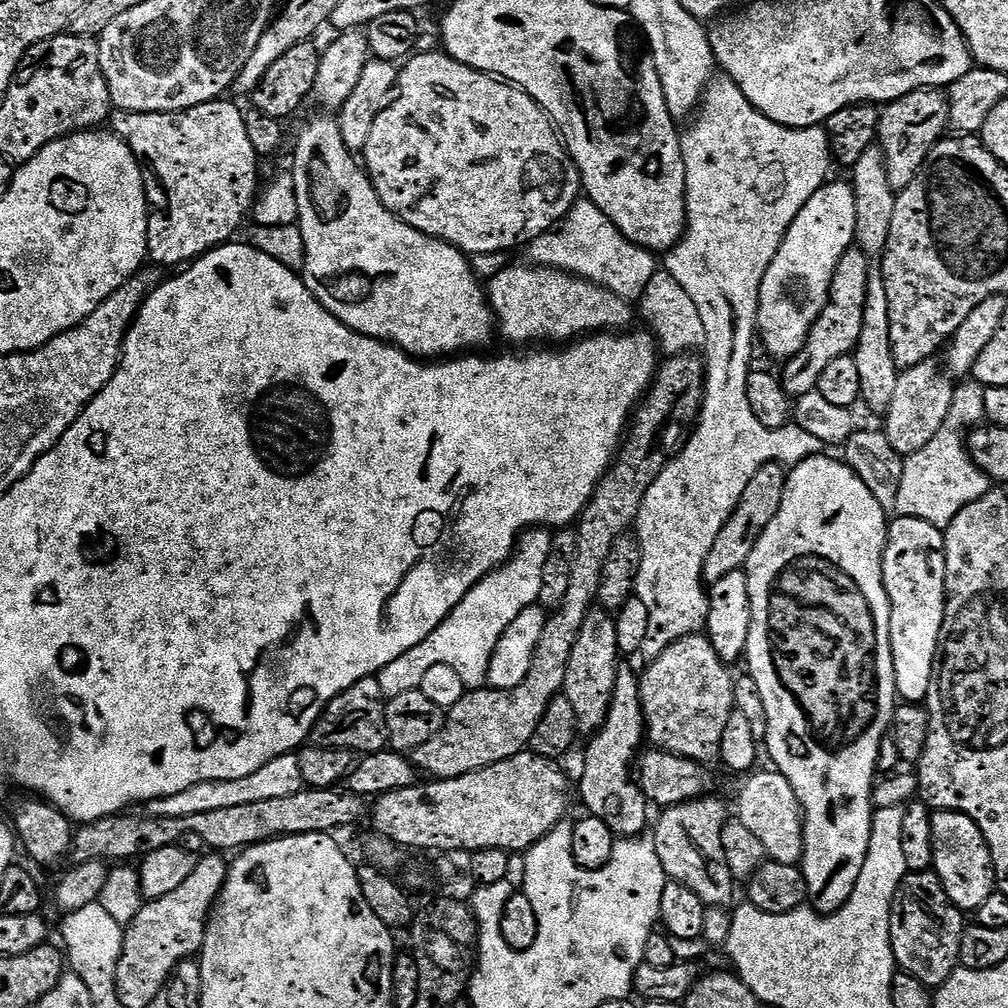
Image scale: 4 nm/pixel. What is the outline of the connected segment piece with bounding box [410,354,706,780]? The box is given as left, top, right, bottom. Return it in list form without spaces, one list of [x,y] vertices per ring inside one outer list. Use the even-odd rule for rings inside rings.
[[[696,354],[669,355],[664,361],[657,367],[655,377],[642,403],[635,409],[630,431],[612,467],[596,485],[592,501],[584,507],[584,513],[580,515],[575,525],[576,549],[571,559],[570,586],[562,606],[555,608],[548,616],[546,626],[542,630],[542,638],[538,638],[538,646],[534,650],[530,674],[521,684],[514,686],[511,690],[498,690],[485,686],[465,691],[464,697],[453,708],[447,709],[444,729],[434,734],[430,742],[422,742],[422,746],[418,746],[410,754],[412,763],[423,775],[425,772],[425,777],[438,780],[458,778],[462,774],[470,774],[474,770],[485,768],[494,762],[502,762],[514,754],[525,751],[530,738],[534,738],[534,730],[538,730],[538,722],[542,722],[542,714],[546,714],[546,706],[550,706],[555,696],[563,693],[566,666],[570,666],[570,650],[574,650],[574,642],[578,642],[578,630],[582,630],[582,622],[586,622],[586,614],[597,603],[600,595],[602,566],[606,566],[606,558],[610,558],[610,550],[616,539],[625,535],[635,525],[636,516],[640,513],[642,506],[642,498],[646,498],[646,490],[650,490],[654,478],[658,478],[658,474],[664,469],[666,455],[664,456],[664,448],[660,445],[660,427],[675,414],[676,407],[684,400],[684,394],[690,393],[695,386],[697,389],[706,372],[705,361]]]

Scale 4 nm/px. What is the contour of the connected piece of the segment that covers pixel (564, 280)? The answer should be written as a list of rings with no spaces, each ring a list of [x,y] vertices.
[[[510,266],[498,271],[486,284],[486,291],[488,294],[488,302],[492,305],[492,310],[494,313],[495,323],[498,325],[498,332],[505,336],[508,340],[513,340],[516,346],[528,346],[531,340],[564,340],[560,342],[572,342],[577,338],[587,337],[589,334],[599,333],[601,330],[624,330],[629,327],[628,324],[632,320],[632,314],[634,318],[634,308],[629,301],[622,299],[620,296],[616,296],[610,290],[606,290],[602,286],[597,284],[591,284],[587,280],[582,280],[580,277],[576,277],[571,273],[561,272],[557,268],[541,268],[539,266],[527,266],[524,268],[522,266]]]

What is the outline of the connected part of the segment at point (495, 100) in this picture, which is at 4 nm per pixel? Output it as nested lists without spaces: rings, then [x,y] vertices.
[[[443,51],[422,52],[413,55],[400,68],[400,86],[396,93],[396,100],[389,108],[382,110],[382,114],[378,114],[374,122],[374,130],[370,130],[370,138],[362,153],[363,167],[368,177],[372,179],[378,198],[397,218],[414,226],[419,232],[436,236],[439,240],[444,240],[447,244],[452,244],[461,252],[471,254],[473,257],[488,256],[491,252],[504,252],[507,248],[518,247],[519,244],[524,246],[544,232],[551,232],[576,203],[581,195],[582,185],[580,173],[576,171],[576,164],[568,155],[568,150],[564,147],[548,115],[520,88],[490,76],[486,72],[474,70]]]

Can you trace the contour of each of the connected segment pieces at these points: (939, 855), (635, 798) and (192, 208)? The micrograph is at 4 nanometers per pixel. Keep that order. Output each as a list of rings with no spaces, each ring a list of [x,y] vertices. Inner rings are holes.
[[[933,811],[932,825],[934,826],[934,862],[932,868],[936,877],[942,882],[950,902],[954,902],[956,908],[965,914],[975,913],[976,908],[982,906],[982,902],[986,902],[986,898],[990,898],[992,892],[997,891],[996,871],[992,868],[992,855],[988,849],[986,838],[982,834],[982,830],[978,830],[974,821],[961,812]]]
[[[627,666],[621,667],[616,674],[614,682],[614,694],[610,698],[610,710],[606,714],[606,722],[602,722],[600,729],[587,741],[588,749],[584,752],[584,777],[580,780],[580,800],[585,804],[587,815],[594,818],[602,818],[606,826],[618,838],[631,838],[641,835],[648,824],[648,808],[650,802],[642,794],[642,790],[636,785],[634,765],[638,759],[638,753],[646,740],[644,727],[644,707],[642,706],[642,694],[640,693],[640,676],[632,673]]]
[[[228,98],[211,100],[181,112],[122,112],[116,110],[111,113],[110,128],[121,140],[127,142],[130,150],[144,169],[144,186],[148,190],[148,202],[150,205],[148,214],[148,254],[151,263],[187,265],[189,262],[203,256],[205,252],[211,252],[212,249],[220,247],[221,244],[229,243],[235,237],[232,235],[243,226],[244,219],[246,221],[249,219],[252,206],[255,204],[258,195],[258,183],[256,184],[256,163],[258,163],[258,157],[254,146],[250,146],[249,135],[246,134],[244,112],[241,109],[236,109],[228,101]]]

